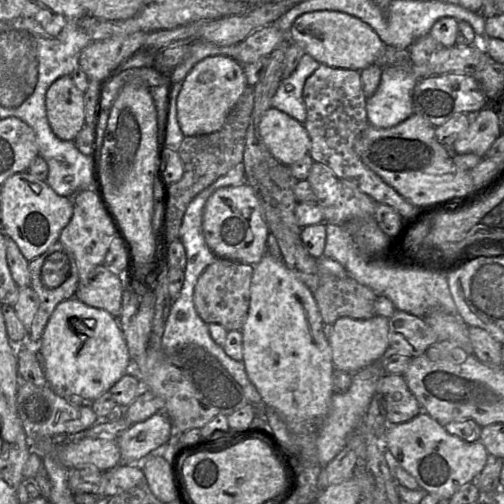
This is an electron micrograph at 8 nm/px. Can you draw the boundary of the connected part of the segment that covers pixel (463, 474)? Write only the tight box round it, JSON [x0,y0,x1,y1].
[384,411,488,500]

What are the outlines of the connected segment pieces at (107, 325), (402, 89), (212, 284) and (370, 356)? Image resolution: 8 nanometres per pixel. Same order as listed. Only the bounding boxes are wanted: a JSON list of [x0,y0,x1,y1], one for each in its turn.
[[38,297,131,402],[366,67,418,128],[193,258,254,331],[328,315,389,374]]

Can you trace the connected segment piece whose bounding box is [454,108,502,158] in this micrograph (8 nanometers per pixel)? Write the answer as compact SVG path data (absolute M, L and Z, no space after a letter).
M484 108L471 118L468 129L454 142L458 154L475 154L481 158L502 134L495 112Z

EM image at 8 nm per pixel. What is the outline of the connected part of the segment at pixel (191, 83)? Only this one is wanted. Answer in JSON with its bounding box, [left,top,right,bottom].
[177,55,247,136]

